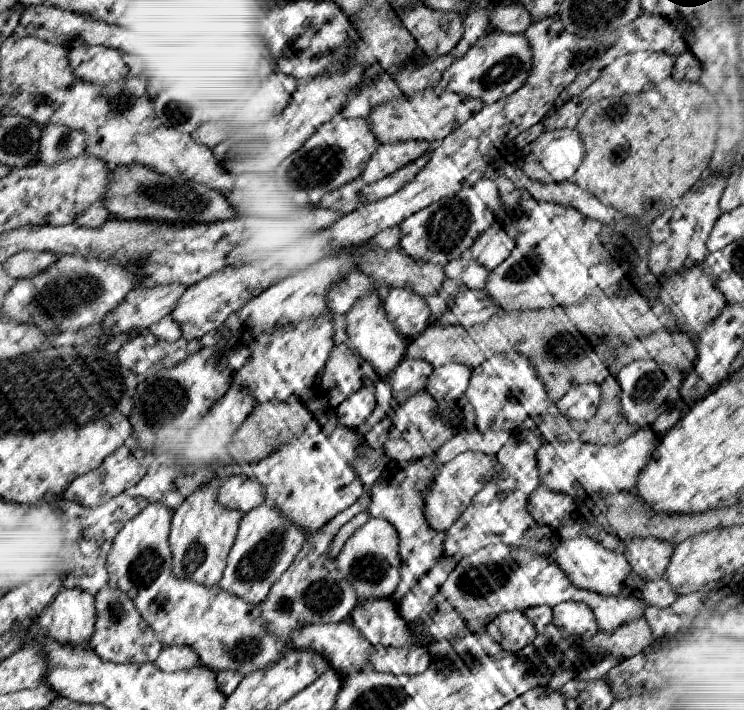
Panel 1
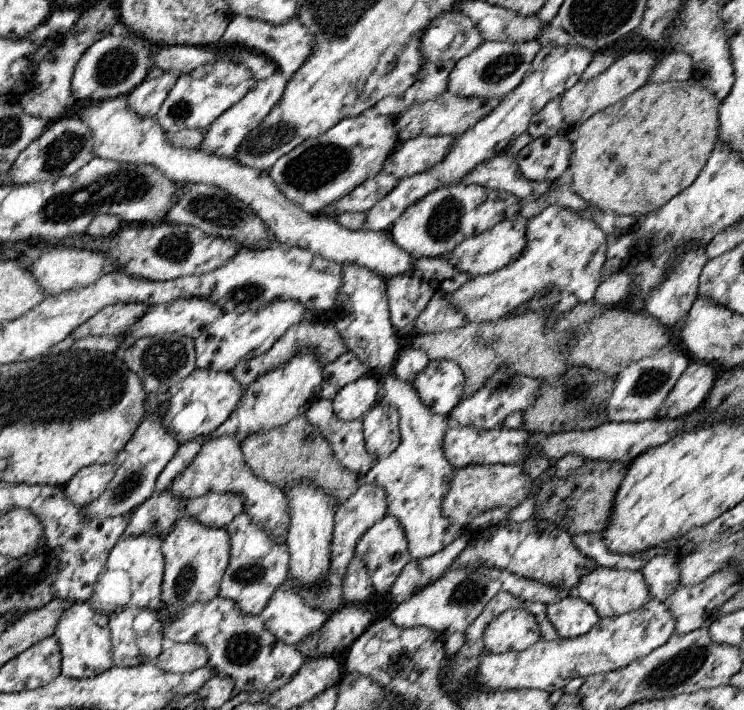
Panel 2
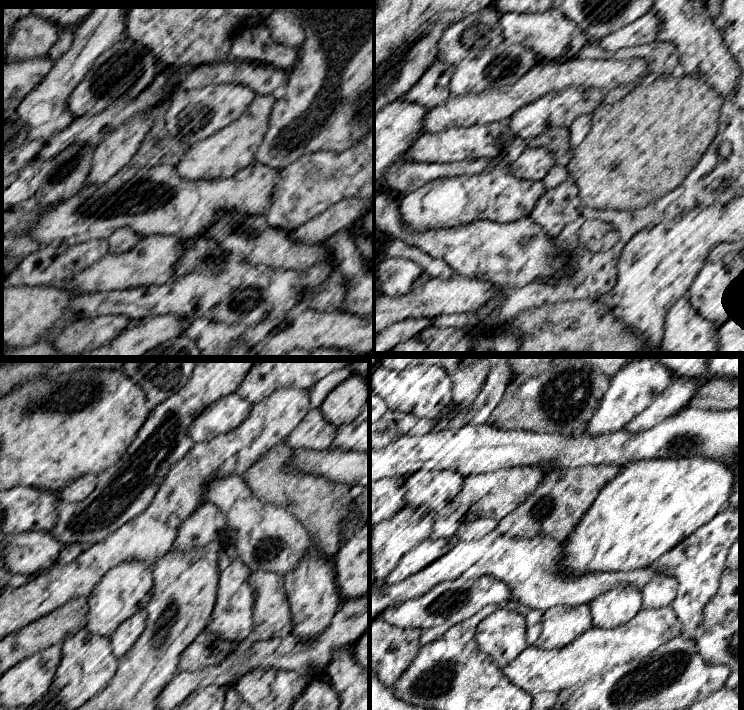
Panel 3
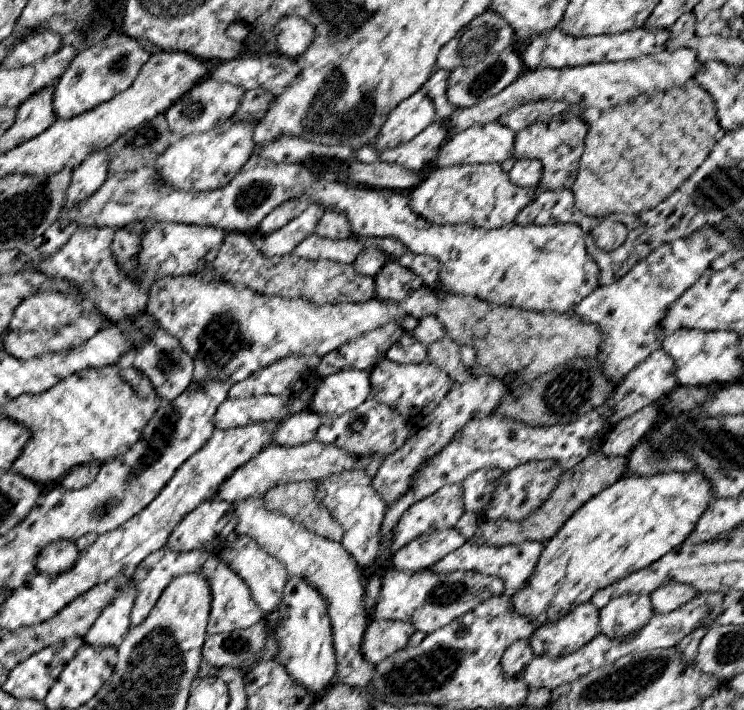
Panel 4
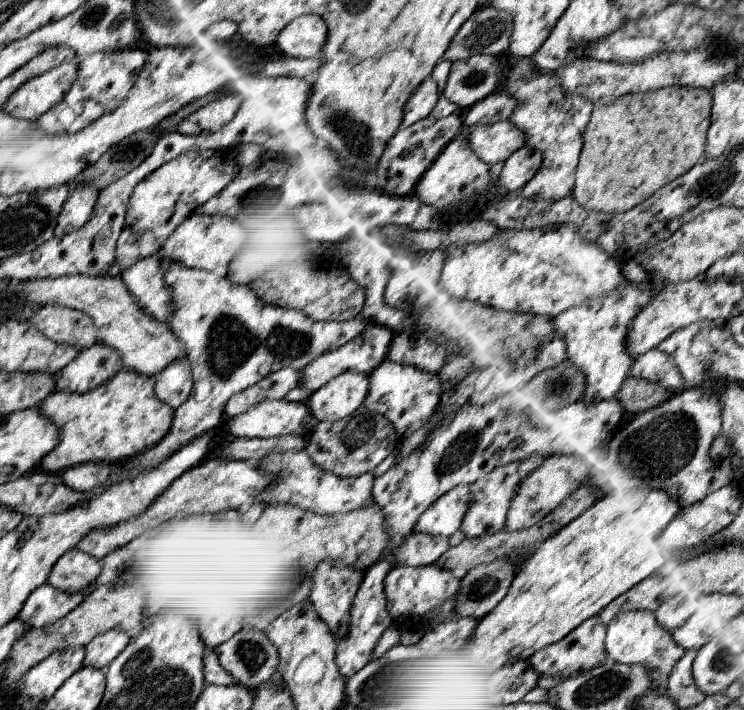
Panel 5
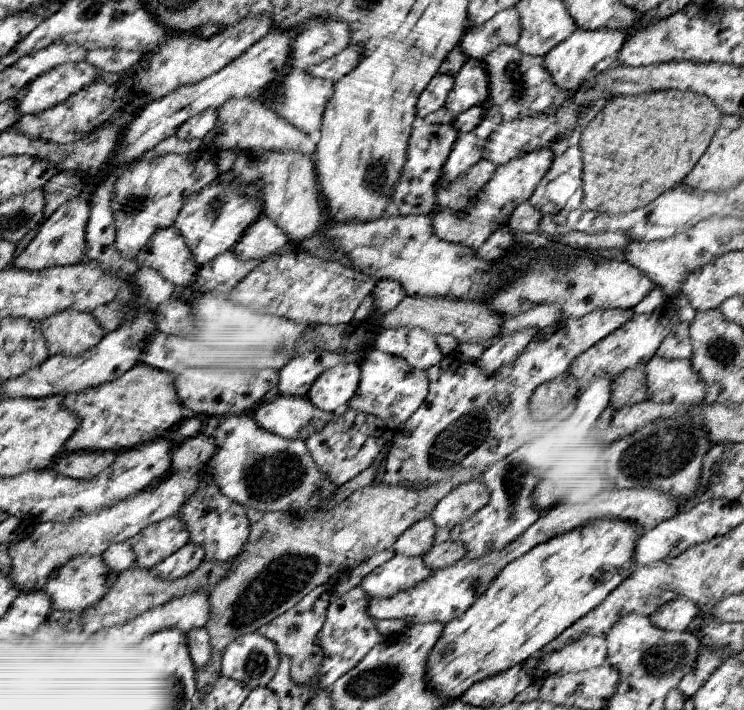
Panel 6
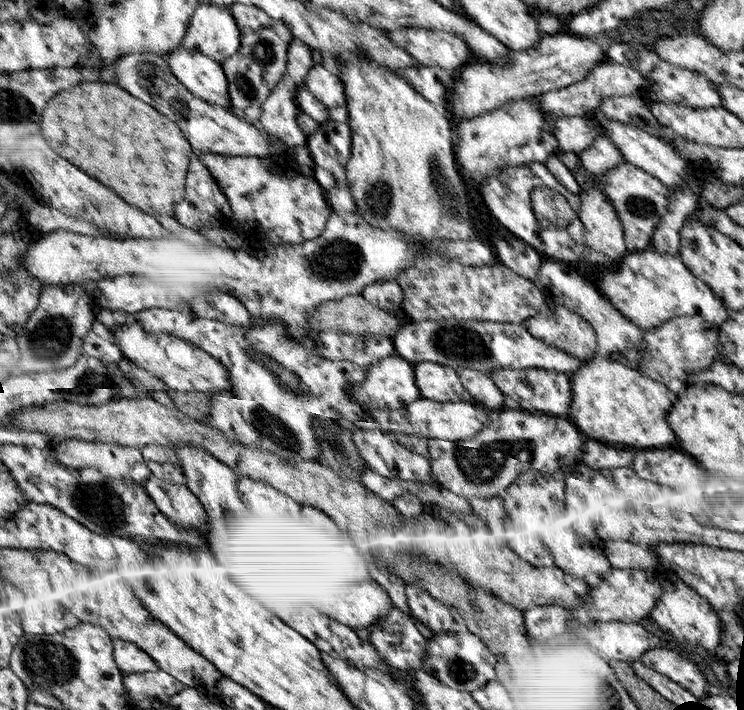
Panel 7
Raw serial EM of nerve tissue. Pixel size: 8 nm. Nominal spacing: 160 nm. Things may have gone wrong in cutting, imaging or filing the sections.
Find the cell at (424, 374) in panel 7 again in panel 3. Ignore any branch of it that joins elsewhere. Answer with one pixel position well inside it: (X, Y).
(346, 399)

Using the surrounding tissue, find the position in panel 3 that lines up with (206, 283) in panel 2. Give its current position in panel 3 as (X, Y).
(210, 291)

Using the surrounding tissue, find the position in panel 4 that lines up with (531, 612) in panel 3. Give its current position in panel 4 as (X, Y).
(537, 608)

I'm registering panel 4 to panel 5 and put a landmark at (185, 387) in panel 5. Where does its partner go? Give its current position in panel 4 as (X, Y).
(181, 382)

